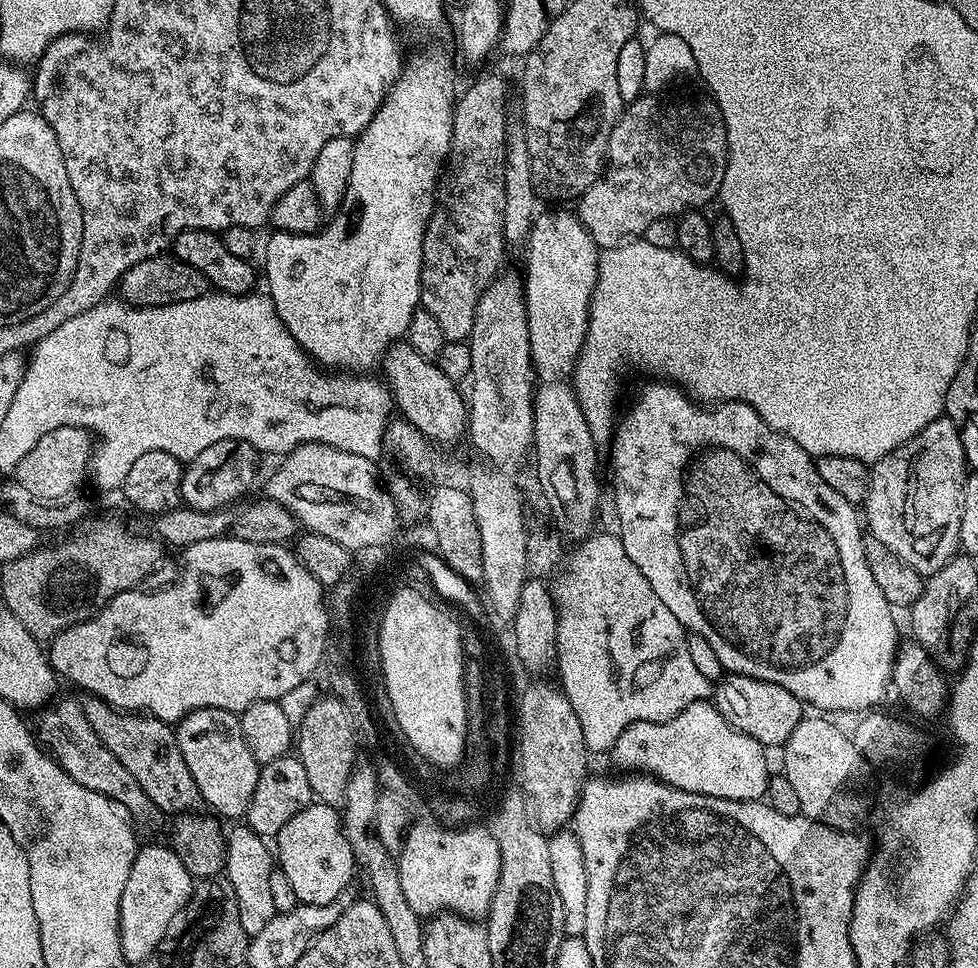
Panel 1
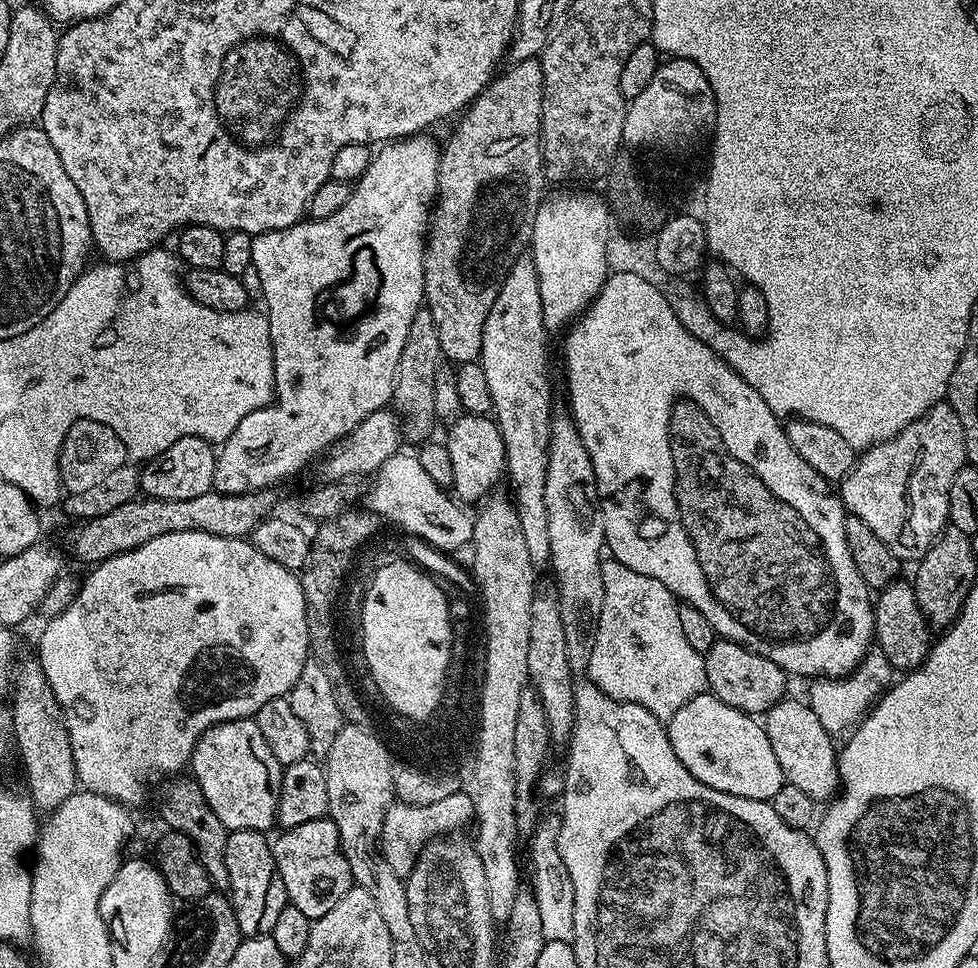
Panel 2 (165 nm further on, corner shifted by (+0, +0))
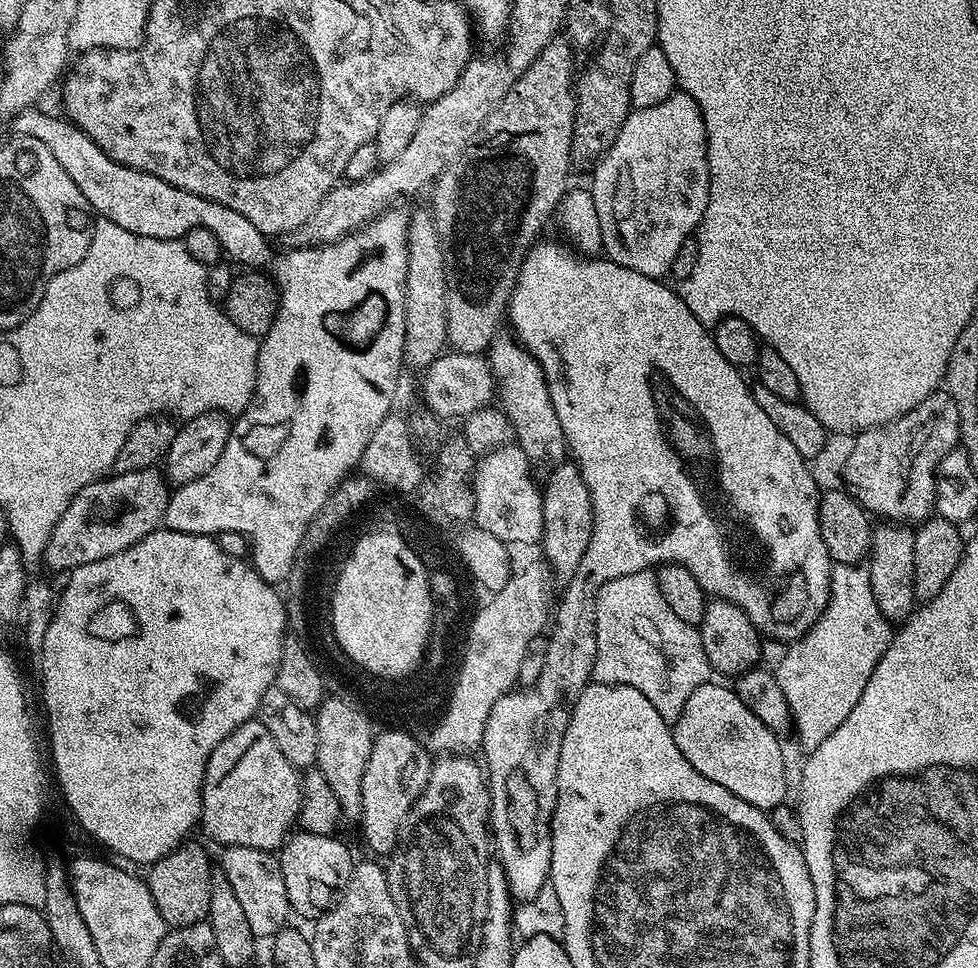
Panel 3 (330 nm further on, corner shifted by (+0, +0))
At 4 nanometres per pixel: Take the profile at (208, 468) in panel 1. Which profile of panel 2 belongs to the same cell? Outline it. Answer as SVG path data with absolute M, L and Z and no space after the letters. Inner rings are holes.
M428 134L405 136L402 140L385 143L373 155L368 169L355 181L350 198L346 198L346 206L342 210L330 214L330 218L313 220L305 218L299 224L262 232L252 237L252 266L251 271L256 272L256 280L260 283L260 292L264 295L263 307L266 309L268 325L270 326L270 342L274 350L274 382L276 395L271 404L264 408L254 410L254 414L246 414L242 422L238 422L238 430L230 434L230 438L219 445L214 470L213 489L226 494L242 494L243 492L258 492L271 489L272 484L279 480L288 480L296 476L312 459L323 457L332 445L337 444L354 426L358 426L374 410L388 408L392 398L392 387L396 381L396 367L398 358L402 354L402 346L406 346L406 334L410 334L410 322L414 322L414 314L425 303L424 299L424 245L430 217L434 211L438 174L440 173L440 154L442 148L438 143L428 137Z

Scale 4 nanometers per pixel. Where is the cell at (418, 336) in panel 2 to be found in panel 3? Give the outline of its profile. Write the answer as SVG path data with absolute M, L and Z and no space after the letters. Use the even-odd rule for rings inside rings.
M427 207L408 217L408 257L404 283L404 364L426 370L448 344L446 330L446 262L440 235Z

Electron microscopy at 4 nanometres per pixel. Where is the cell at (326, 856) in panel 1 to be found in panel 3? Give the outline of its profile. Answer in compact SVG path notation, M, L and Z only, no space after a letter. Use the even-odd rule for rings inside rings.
M300 830L289 835L288 839L284 841L283 848L279 849L278 859L282 870L282 882L286 882L288 907L295 915L297 912L300 916L319 918L340 901L340 896L346 890L346 886L350 882L354 857L352 857L351 850L342 841L336 839L335 835L323 836L322 834L310 834Z

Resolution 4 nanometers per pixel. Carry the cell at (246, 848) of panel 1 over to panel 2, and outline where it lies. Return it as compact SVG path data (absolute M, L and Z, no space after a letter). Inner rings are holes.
M254 830L229 832L226 838L227 895L238 918L241 937L271 936L278 914L288 904L286 886L282 886L282 874L274 862L269 837Z

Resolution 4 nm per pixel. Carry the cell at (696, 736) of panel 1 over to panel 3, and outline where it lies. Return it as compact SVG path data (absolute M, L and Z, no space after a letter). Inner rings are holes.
M715 682L698 686L686 706L682 706L682 714L674 721L672 733L678 750L682 750L686 762L690 762L698 774L706 774L710 782L726 786L726 790L738 794L742 802L765 810L785 803L788 772L784 769L781 737L771 732L731 687L723 688Z

